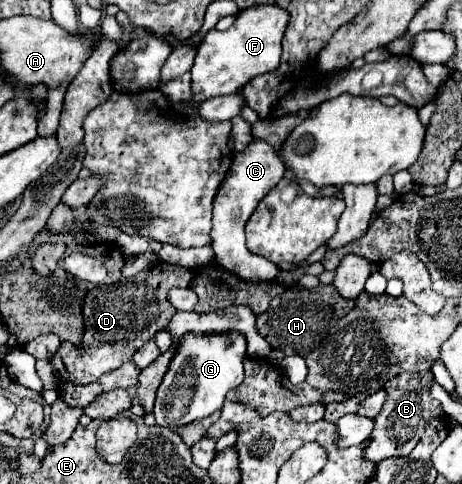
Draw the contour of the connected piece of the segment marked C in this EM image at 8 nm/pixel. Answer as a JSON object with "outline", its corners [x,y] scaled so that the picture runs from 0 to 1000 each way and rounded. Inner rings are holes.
{"outline":[[[550,287],[528,312],[506,320],[485,374],[472,386],[472,399],[463,411],[463,432],[459,432],[459,477],[455,477],[463,535],[472,539],[472,548],[481,548],[485,556],[498,556],[498,564],[524,572],[528,581],[541,581],[541,585],[584,581],[606,560],[580,535],[550,527],[550,523],[541,523],[541,514],[532,514],[528,465],[532,465],[532,452],[550,440],[558,415],[571,407],[571,399],[584,395],[615,366],[615,353],[619,353],[619,345],[602,329],[597,312],[580,295]]]}

